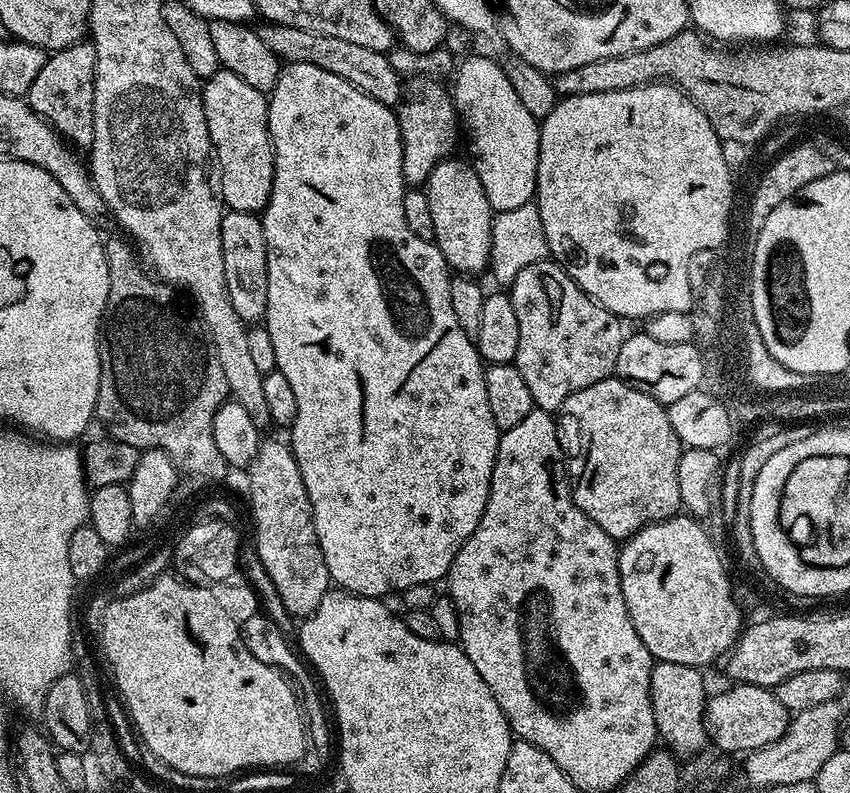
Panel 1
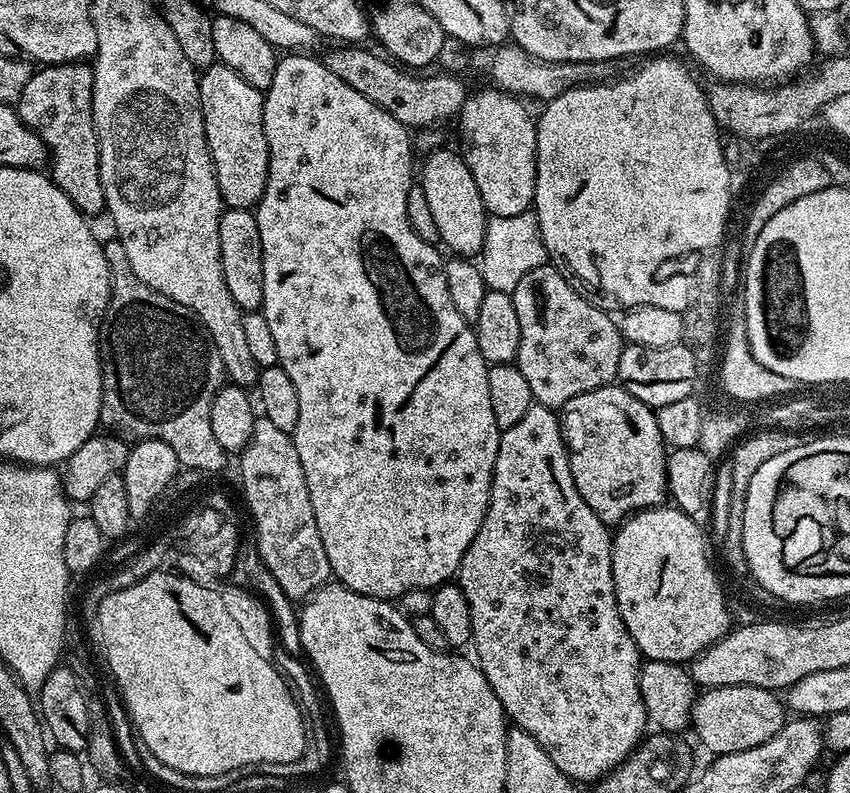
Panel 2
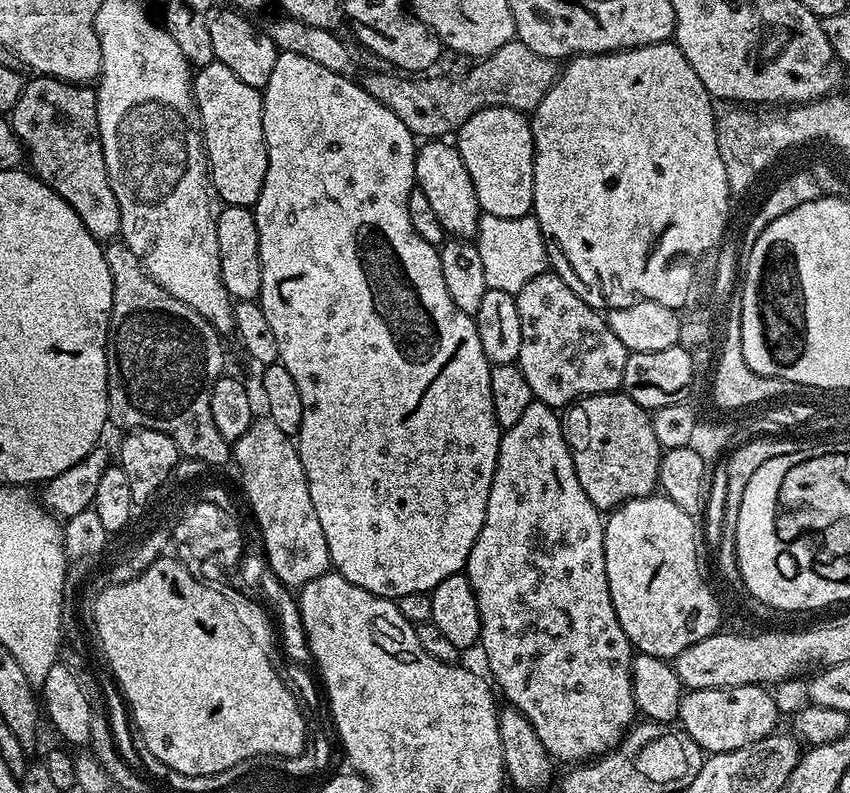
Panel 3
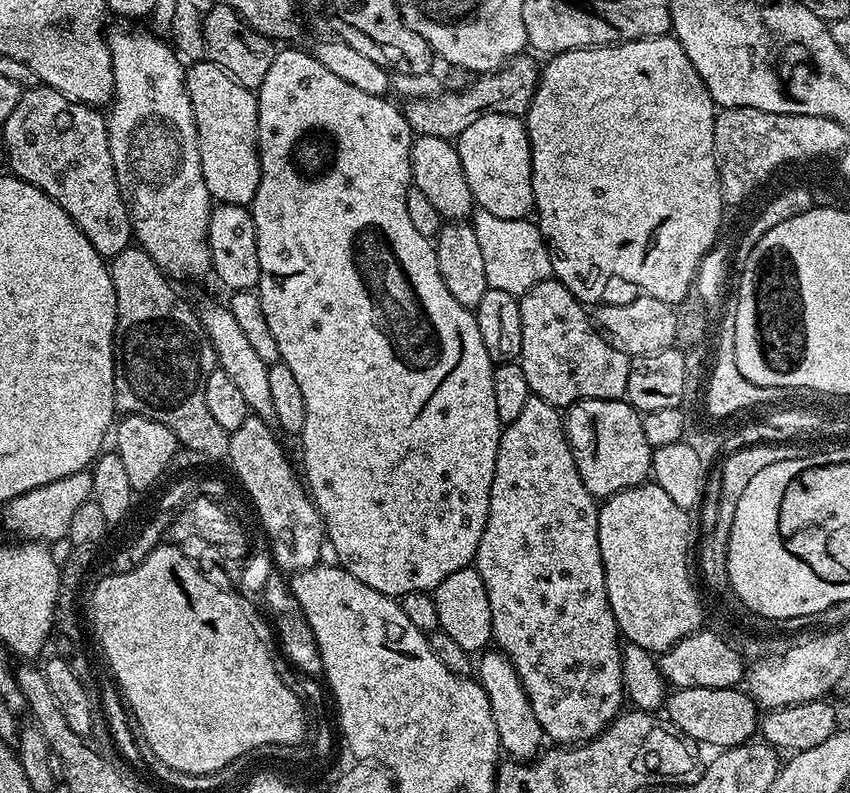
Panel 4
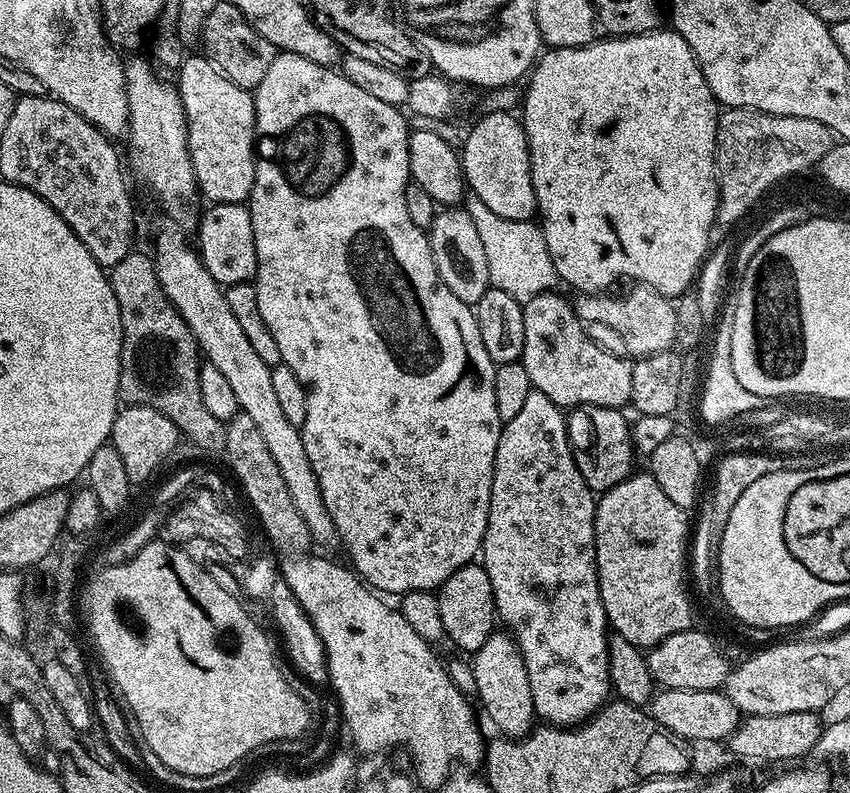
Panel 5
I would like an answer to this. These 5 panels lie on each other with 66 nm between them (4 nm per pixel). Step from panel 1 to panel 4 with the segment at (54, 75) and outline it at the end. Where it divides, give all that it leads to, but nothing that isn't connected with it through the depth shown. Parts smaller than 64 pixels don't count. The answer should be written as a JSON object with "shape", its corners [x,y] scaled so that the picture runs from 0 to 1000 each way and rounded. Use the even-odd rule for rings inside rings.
{"shape":[[[55,108],[29,111],[16,144],[2,158],[13,221],[45,235],[106,300],[115,320],[131,325],[156,306],[155,272],[139,240],[134,199],[129,199],[127,154],[116,135],[78,124]]]}

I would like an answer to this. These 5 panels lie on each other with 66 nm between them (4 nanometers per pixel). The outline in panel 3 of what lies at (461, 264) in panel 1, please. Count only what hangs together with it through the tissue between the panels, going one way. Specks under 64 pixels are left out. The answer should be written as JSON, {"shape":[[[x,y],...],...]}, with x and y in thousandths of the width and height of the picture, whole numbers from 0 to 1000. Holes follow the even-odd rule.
{"shape":[[[504,174],[491,185],[489,236],[501,245],[528,299],[559,299],[567,271],[565,256],[562,245],[558,245],[558,230],[553,230],[553,214],[548,214],[548,204],[544,204],[544,194],[535,180],[522,174]]]}

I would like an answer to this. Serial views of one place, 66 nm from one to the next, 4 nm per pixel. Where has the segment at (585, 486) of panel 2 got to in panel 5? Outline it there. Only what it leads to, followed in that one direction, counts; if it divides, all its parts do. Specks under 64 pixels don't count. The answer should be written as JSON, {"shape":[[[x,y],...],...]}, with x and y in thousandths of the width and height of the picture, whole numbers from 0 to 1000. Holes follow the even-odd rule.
{"shape":[[[687,509],[684,515],[672,516],[667,521],[668,531],[668,555],[673,560],[673,571],[675,583],[689,608],[689,613],[695,615],[698,622],[709,623],[716,620],[722,613],[727,613],[733,605],[738,605],[745,599],[744,575],[746,566],[744,564],[744,541],[741,538],[740,526],[734,526],[735,521],[728,515],[714,515],[713,512],[699,512],[698,509]]]}

